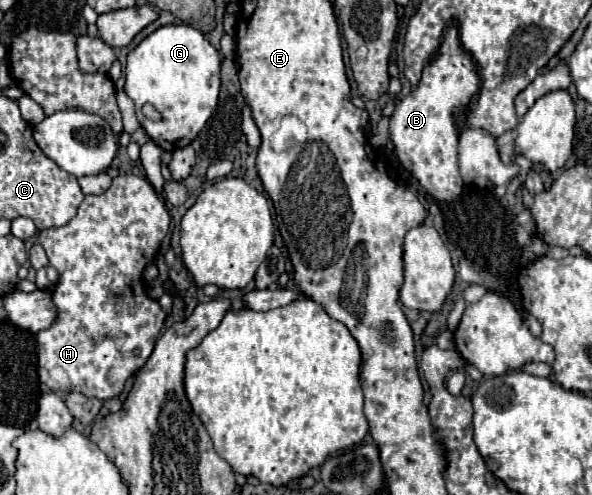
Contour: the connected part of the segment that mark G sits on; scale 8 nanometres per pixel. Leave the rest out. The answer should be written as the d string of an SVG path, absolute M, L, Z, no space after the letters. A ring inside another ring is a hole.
M163 26L155 30L151 36L147 36L133 52L127 56L127 68L125 68L125 92L135 102L137 120L141 128L151 136L151 140L161 146L163 150L177 150L189 146L195 136L203 130L207 120L211 118L217 102L219 102L219 88L221 88L221 76L219 76L221 58L217 50L211 46L211 42L205 38L203 32L195 30L193 26ZM143 104L153 104L161 116L163 122L151 122L141 114Z

